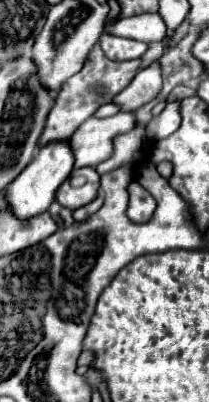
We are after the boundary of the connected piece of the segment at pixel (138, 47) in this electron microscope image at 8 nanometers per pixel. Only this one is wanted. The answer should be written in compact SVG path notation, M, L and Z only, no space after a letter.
M102 33L100 45L104 47L104 53L108 55L108 59L116 59L116 61L128 61L128 59L142 57L144 51L150 47L150 43L142 43L142 41L134 41L134 39L122 39L122 37L112 37L108 33Z

